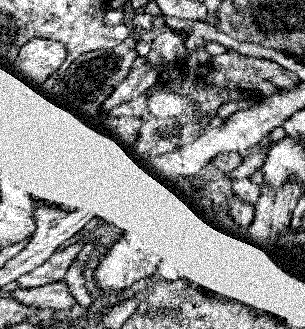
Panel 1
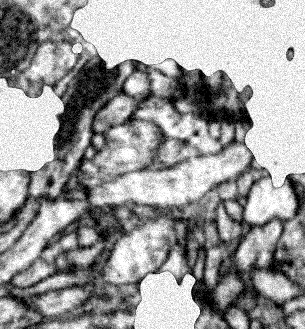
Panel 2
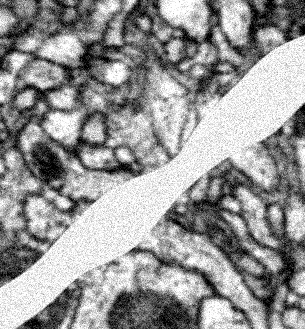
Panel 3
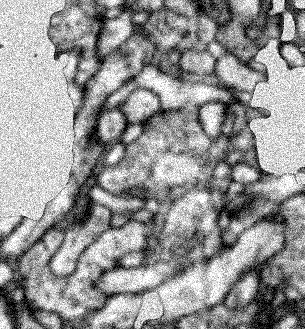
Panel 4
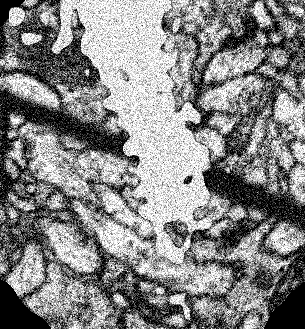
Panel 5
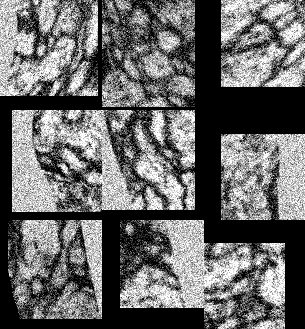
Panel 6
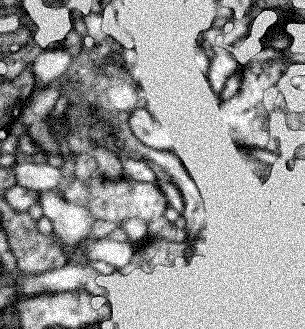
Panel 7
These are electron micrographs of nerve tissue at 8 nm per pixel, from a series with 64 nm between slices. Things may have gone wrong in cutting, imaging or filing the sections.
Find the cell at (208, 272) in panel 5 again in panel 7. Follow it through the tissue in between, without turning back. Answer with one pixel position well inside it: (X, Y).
(75, 310)

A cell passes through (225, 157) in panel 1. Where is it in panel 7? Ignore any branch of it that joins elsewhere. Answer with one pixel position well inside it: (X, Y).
(19, 198)

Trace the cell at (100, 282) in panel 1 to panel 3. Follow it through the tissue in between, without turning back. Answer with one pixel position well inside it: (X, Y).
(249, 155)

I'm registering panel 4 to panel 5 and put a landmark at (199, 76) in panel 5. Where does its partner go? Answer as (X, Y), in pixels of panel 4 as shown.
(90, 72)

